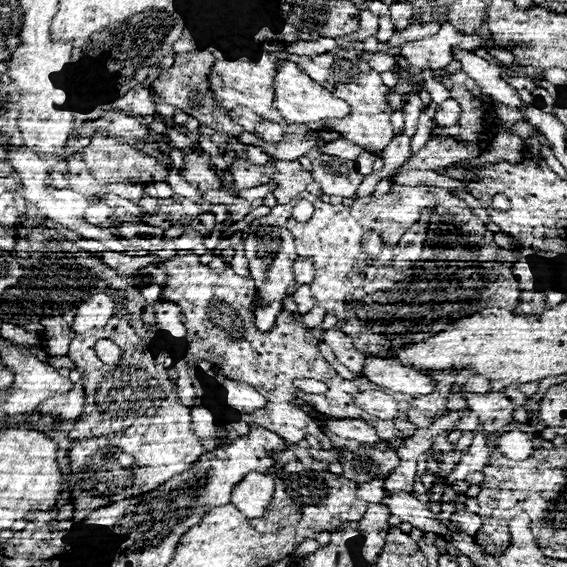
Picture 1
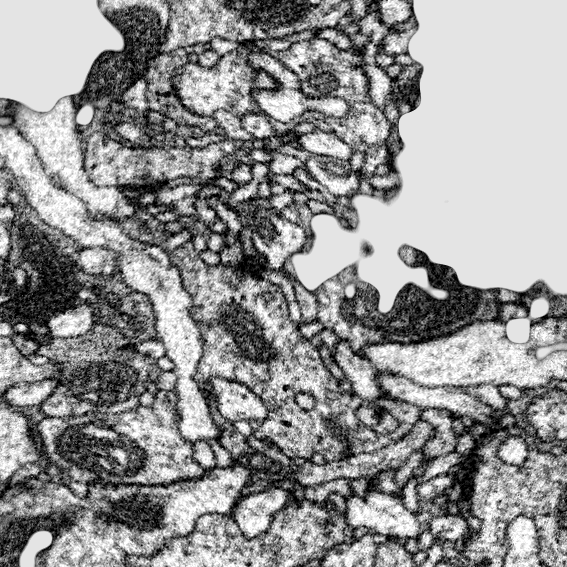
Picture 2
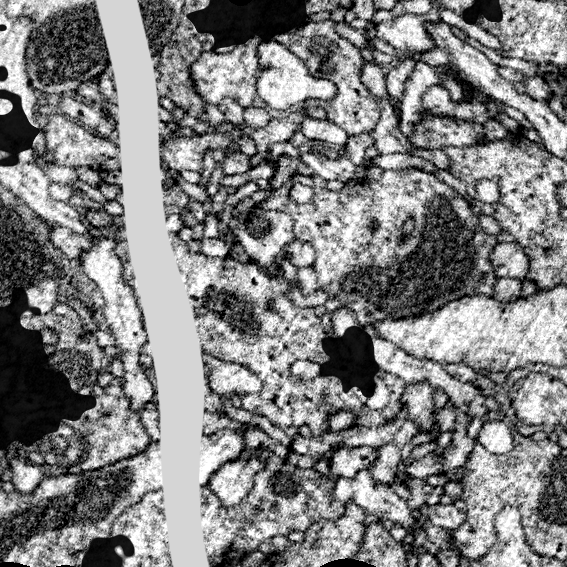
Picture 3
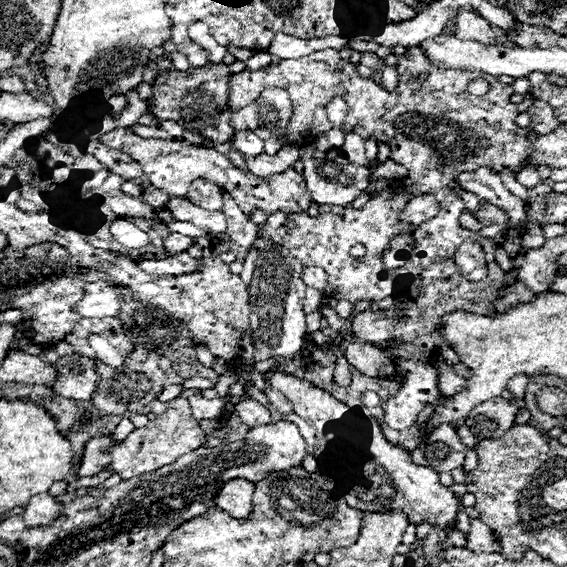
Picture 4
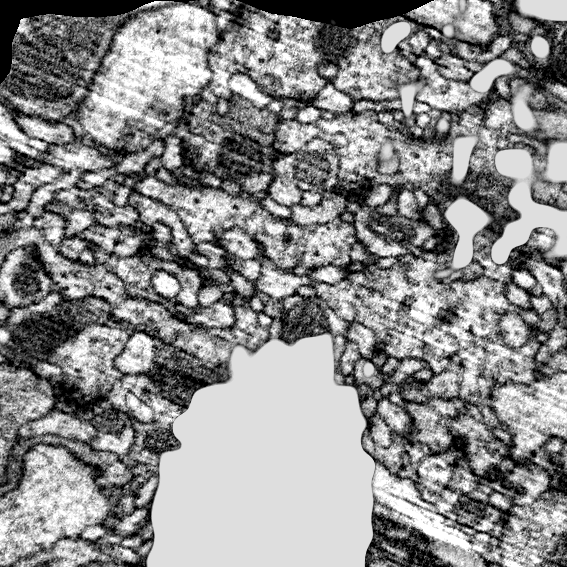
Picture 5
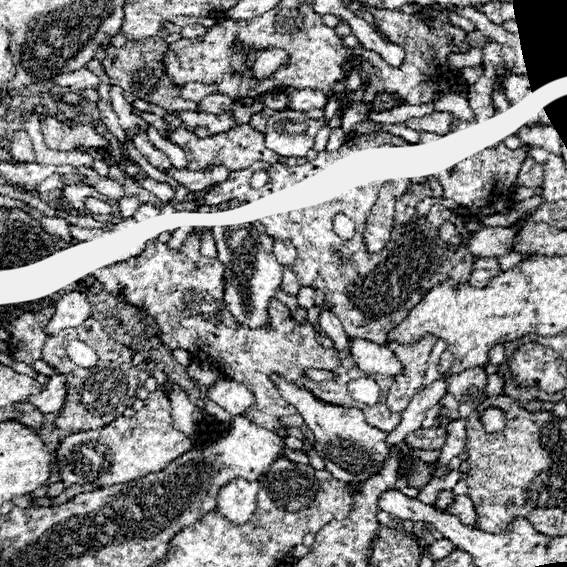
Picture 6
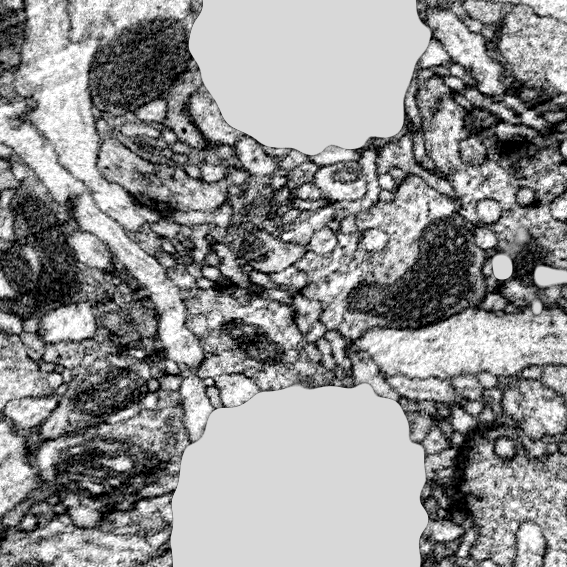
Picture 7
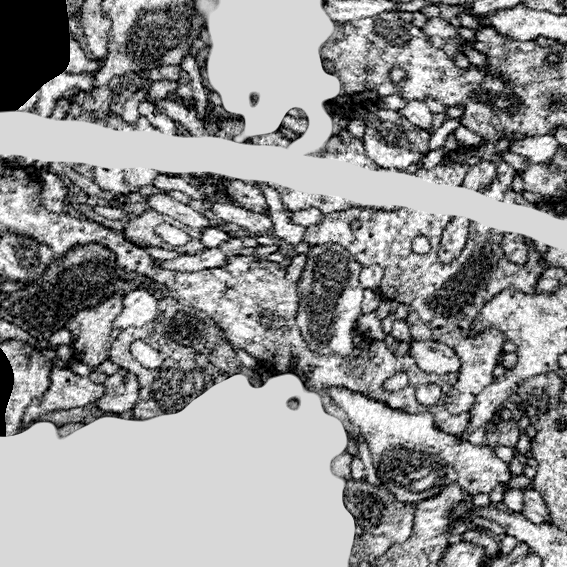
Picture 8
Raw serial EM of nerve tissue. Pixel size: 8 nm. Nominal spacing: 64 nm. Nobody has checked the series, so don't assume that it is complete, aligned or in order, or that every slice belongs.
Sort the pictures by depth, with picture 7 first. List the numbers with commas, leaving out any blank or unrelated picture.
7, 2, 3, 1, 6, 8, 4, 5

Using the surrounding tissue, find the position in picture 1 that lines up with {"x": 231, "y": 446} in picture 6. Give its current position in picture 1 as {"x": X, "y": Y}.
{"x": 243, "y": 445}

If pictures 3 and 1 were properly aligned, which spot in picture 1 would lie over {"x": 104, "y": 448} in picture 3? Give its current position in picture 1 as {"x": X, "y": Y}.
{"x": 161, "y": 469}

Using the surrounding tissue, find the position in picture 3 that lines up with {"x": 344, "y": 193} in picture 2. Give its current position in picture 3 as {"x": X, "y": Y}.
{"x": 336, "y": 176}

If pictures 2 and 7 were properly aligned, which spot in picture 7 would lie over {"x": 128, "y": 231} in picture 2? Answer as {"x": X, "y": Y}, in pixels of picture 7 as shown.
{"x": 128, "y": 235}

